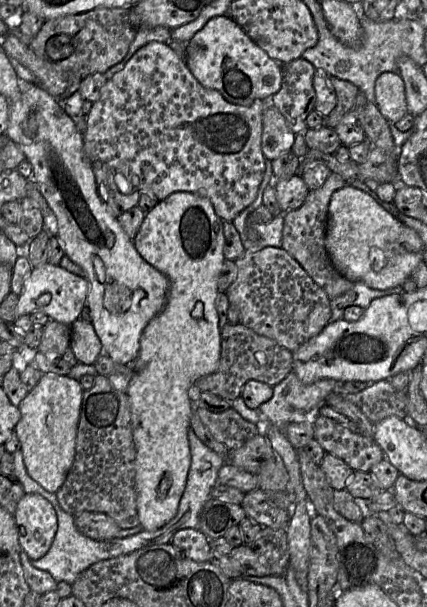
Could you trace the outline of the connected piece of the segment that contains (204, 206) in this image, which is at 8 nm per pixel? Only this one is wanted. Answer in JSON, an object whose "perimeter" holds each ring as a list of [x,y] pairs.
{"perimeter":[[[178,191],[168,197],[160,200],[158,204],[146,211],[144,221],[139,231],[133,239],[134,246],[141,257],[152,267],[163,273],[169,281],[169,291],[166,304],[161,312],[159,312],[144,328],[140,338],[140,349],[135,360],[125,364],[125,375],[128,377],[129,386],[127,395],[130,400],[133,424],[133,438],[136,446],[136,469],[135,469],[135,490],[137,512],[140,526],[145,531],[155,531],[162,528],[170,522],[177,514],[181,497],[184,493],[188,472],[191,465],[191,452],[188,439],[188,430],[190,420],[192,418],[192,406],[188,396],[188,391],[201,378],[215,372],[220,361],[221,351],[221,328],[219,326],[219,316],[215,307],[218,291],[218,277],[225,261],[224,256],[224,221],[216,214],[210,200],[191,192]]]}

